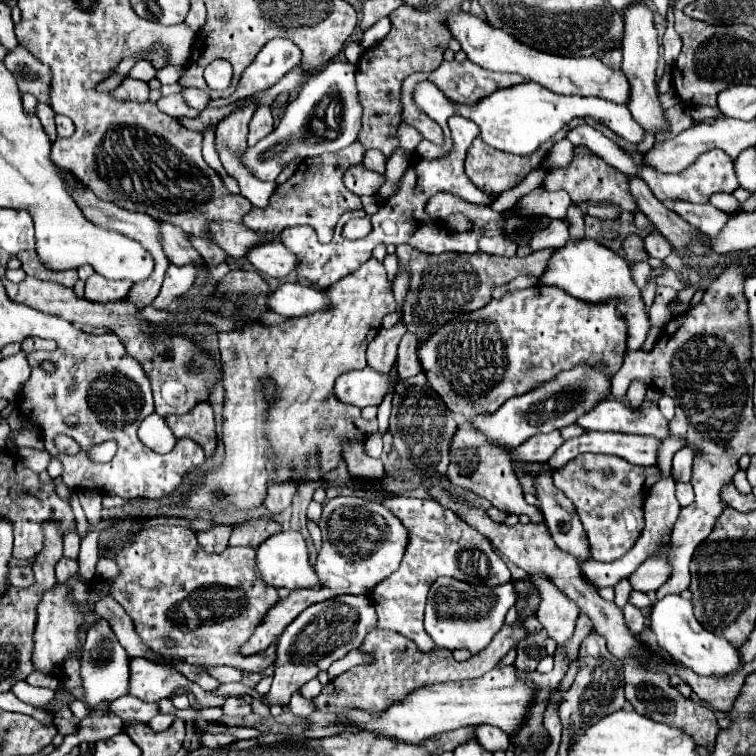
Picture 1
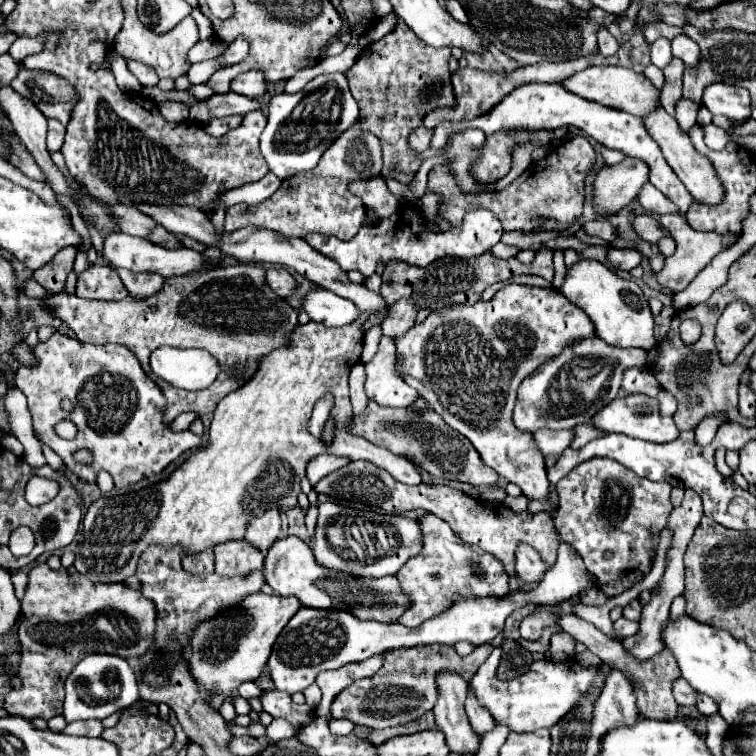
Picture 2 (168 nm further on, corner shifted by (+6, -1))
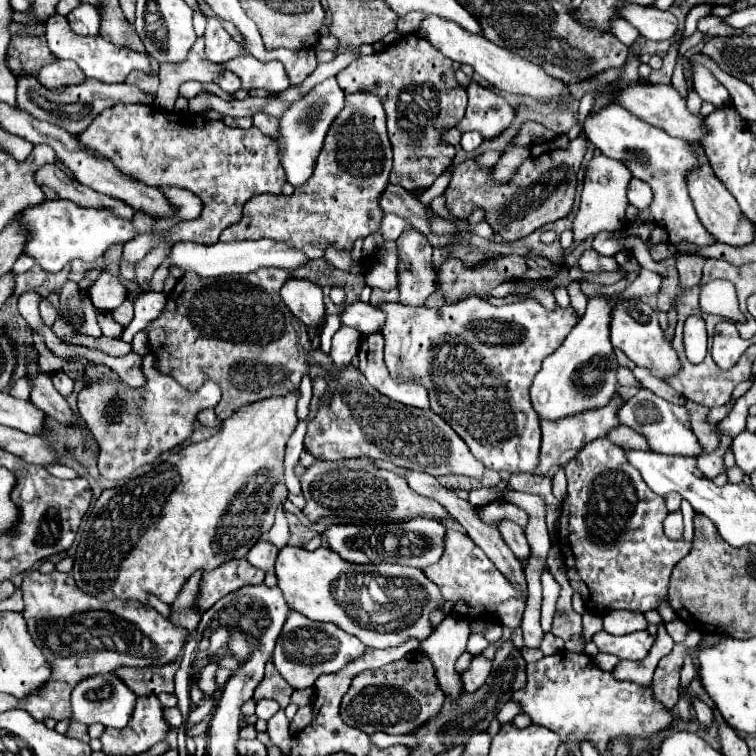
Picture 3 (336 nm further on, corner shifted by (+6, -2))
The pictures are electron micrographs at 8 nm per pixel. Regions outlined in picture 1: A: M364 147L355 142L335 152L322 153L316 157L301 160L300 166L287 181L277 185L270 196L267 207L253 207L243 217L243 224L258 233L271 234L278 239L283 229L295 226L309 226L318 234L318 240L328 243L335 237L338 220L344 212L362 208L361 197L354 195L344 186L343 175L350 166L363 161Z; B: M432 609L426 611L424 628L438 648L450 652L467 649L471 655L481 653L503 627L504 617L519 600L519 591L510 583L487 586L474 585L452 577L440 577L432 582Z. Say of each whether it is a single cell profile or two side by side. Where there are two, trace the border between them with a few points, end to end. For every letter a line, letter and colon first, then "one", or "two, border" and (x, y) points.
A: one
B: one

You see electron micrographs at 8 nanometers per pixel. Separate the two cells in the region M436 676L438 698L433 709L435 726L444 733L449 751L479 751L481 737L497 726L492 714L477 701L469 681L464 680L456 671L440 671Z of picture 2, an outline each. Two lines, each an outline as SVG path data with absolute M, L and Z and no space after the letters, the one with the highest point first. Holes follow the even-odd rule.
M440 671L436 676L438 698L433 709L435 726L444 733L449 751L479 751L481 737L472 730L465 714L469 681L456 671Z
M471 688L467 692L467 698L465 700L465 714L472 726L472 730L479 735L484 736L486 732L490 732L497 726L493 716L489 713L489 710L481 705L480 701L477 701L477 696L473 694Z

